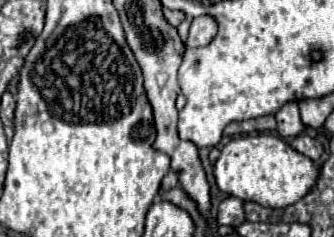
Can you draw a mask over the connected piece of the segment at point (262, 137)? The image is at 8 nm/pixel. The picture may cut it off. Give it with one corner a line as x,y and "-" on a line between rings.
266,133
232,139
222,149
220,159
214,165
214,177
220,191
234,195
242,201
256,201
262,207
270,209
284,209
302,199
302,195
310,193
314,189
314,183
318,183
318,171
318,163
294,151
280,137

